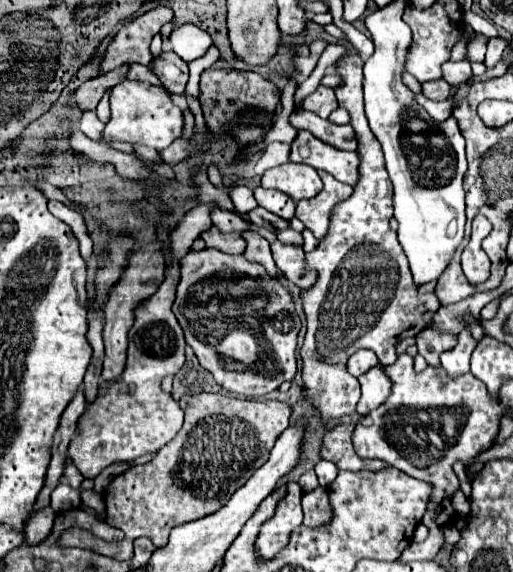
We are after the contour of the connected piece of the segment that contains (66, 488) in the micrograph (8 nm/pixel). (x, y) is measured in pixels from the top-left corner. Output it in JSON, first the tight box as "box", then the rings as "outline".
{"box":[50,480,92,512],"outline":[[[84,480],[80,488],[74,489],[70,485],[60,483],[51,494],[50,507],[58,512],[74,509],[80,506],[81,492],[92,488],[92,480]]]}

